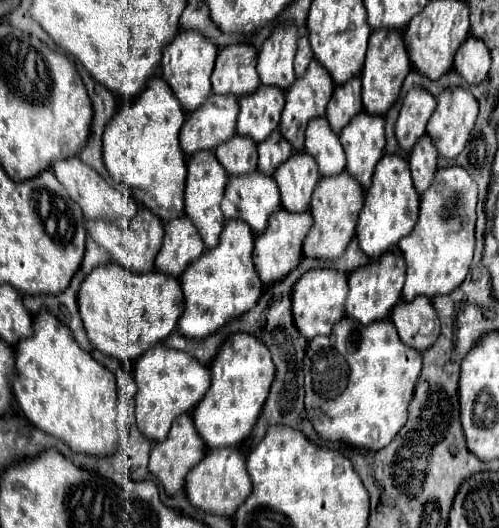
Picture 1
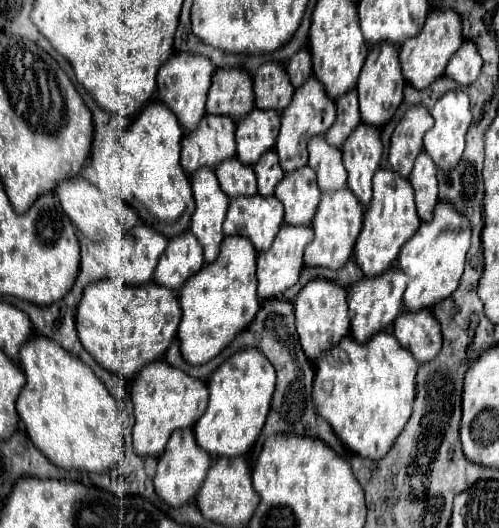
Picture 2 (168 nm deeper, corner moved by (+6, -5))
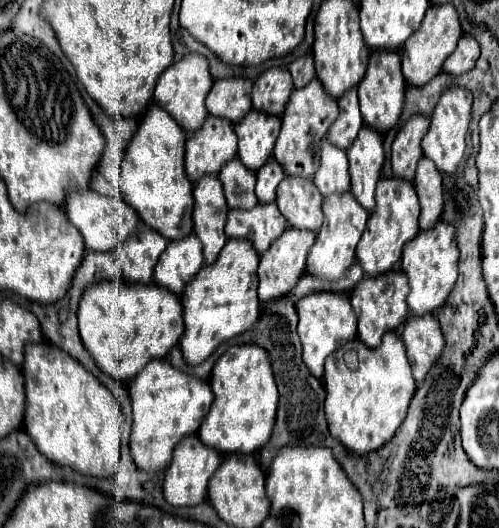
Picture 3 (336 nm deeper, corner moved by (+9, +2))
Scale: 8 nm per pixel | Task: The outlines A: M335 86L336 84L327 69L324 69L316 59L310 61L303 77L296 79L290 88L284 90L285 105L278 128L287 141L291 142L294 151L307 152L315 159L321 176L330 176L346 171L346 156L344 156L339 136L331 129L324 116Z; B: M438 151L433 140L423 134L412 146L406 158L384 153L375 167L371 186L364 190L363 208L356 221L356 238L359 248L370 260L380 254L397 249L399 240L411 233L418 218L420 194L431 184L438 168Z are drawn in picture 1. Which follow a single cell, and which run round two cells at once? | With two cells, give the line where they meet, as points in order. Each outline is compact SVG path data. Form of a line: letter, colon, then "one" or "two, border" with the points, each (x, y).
A: two, border (324, 116), (312, 117), (307, 122), (303, 130), (304, 151)
B: two, border (407, 157), (407, 167), (411, 180), (414, 188), (420, 193)

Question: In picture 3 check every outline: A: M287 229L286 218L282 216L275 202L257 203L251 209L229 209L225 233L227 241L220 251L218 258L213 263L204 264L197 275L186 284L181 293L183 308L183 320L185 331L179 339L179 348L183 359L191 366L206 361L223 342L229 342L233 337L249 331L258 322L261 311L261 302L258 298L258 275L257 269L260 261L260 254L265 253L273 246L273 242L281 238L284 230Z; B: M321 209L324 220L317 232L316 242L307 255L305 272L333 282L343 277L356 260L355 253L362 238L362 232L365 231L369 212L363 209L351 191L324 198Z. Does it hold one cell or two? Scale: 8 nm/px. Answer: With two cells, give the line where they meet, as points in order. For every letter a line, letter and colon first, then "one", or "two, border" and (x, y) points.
A: two, border (227, 238), (246, 238), (259, 254)
B: one

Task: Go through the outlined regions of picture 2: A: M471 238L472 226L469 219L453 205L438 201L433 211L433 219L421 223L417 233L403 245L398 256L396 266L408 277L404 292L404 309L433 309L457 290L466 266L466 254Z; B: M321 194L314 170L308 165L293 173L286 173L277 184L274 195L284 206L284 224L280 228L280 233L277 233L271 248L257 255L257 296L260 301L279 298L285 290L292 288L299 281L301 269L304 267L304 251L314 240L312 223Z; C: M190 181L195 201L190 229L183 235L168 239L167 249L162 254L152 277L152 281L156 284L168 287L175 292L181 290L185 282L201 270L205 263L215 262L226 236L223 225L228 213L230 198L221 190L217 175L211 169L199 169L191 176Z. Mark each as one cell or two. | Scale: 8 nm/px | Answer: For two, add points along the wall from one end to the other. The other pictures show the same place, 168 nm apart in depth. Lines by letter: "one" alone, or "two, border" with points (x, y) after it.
A: one
B: two, border (284, 223), (298, 225), (311, 227)
C: two, border (188, 230), (200, 243), (203, 258), (206, 262)

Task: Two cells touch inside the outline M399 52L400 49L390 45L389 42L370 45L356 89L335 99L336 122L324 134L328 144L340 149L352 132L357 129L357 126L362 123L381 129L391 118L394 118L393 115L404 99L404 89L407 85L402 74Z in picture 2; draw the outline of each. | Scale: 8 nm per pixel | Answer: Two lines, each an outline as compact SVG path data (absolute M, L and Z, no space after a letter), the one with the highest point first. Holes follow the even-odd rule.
M381 42L378 45L370 45L367 59L362 67L356 90L360 107L361 121L368 126L384 128L385 124L394 118L399 104L404 99L406 81L402 74L399 61L400 49L390 45L389 42Z
M350 90L335 99L335 107L336 122L324 136L328 144L340 149L357 126L362 124L357 90Z

